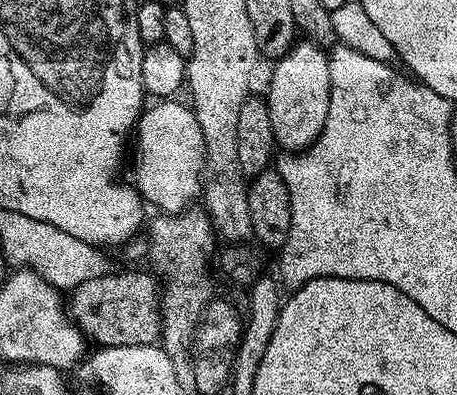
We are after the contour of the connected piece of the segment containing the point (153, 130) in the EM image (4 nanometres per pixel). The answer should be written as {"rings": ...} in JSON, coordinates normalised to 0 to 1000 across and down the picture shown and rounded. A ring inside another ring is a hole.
{"rings":[[[361,248],[348,256],[341,256],[339,263],[330,271],[319,271],[313,284],[306,286],[306,299],[295,322],[295,337],[291,344],[291,375],[295,365],[295,380],[291,385],[291,451],[287,451],[289,468],[295,481],[315,509],[339,524],[348,527],[346,534],[368,544],[389,544],[392,539],[407,534],[420,516],[416,516],[425,504],[427,509],[438,499],[442,489],[442,451],[444,451],[444,415],[446,415],[446,342],[440,339],[438,311],[431,309],[431,299],[425,286],[425,276],[414,271],[407,261],[392,261],[389,253],[379,248]]]}

